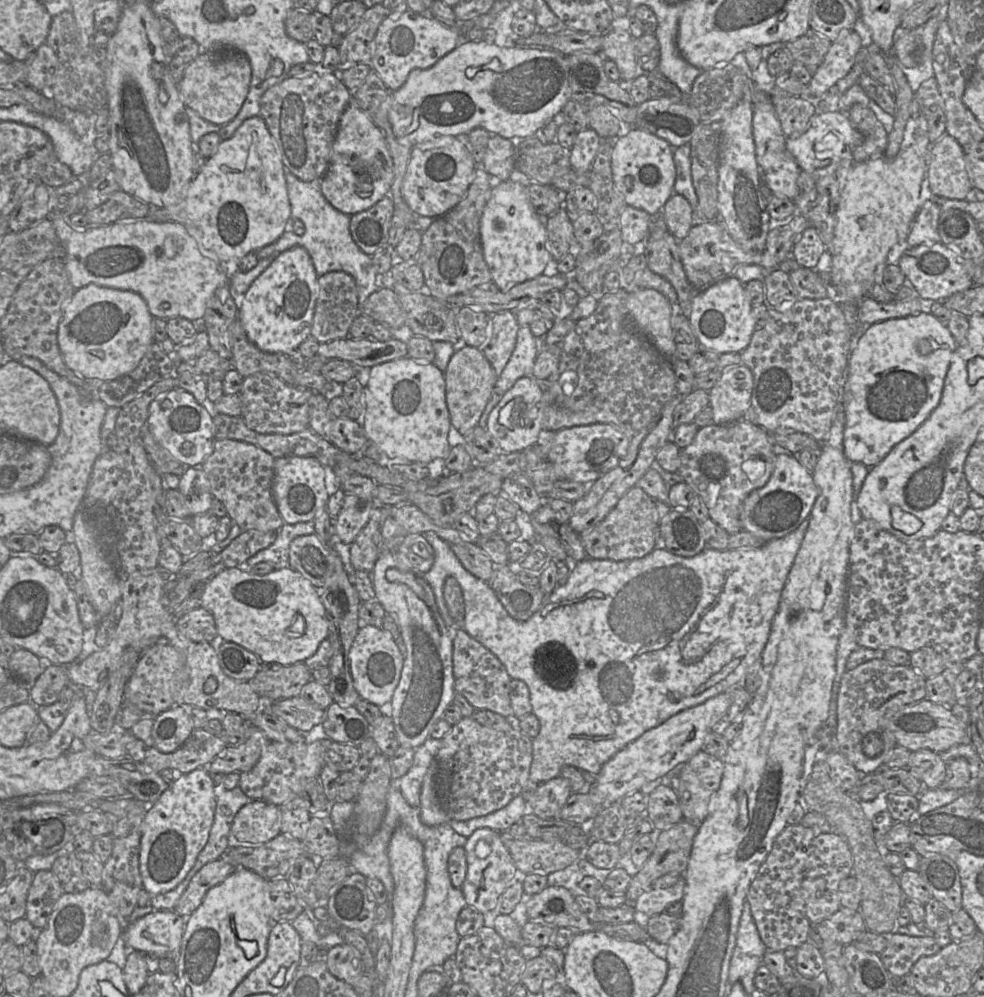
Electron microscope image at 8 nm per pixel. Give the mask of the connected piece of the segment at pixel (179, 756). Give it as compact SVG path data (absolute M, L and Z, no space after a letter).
M197 728L173 753L162 753L155 747L148 747L143 763L157 773L166 769L189 773L207 767L227 747L218 736Z

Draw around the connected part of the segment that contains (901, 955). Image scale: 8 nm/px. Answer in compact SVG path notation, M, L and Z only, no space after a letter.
M899 933L882 935L887 938L887 945L879 956L893 977L908 975L919 958L932 956L940 949L932 936L911 937Z

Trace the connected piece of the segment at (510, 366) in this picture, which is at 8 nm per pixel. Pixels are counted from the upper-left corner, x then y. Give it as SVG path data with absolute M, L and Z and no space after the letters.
M519 326L515 348L494 384L494 392L503 396L515 382L524 376L532 376L538 355L535 337L529 326Z

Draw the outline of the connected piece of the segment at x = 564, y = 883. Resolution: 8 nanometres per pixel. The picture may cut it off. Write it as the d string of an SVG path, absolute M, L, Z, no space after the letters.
M581 851L580 856L571 865L548 874L547 882L549 886L560 886L573 893L577 884L584 877L595 877L599 882L603 883L610 871L609 869L597 868L592 865L585 858L584 851Z

